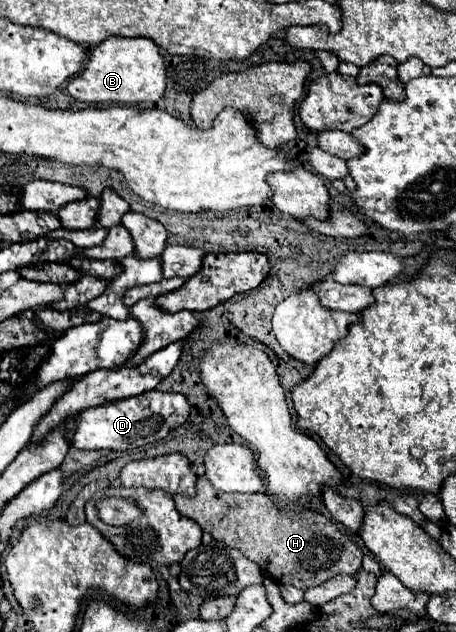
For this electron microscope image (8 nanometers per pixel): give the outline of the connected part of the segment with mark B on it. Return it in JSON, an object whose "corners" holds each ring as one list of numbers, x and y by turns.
{"corners":[[108,37,100,45,90,51,90,59,86,69,70,81,68,93,84,103,98,105,114,105,114,103,156,103,166,89,166,65,164,57,160,57,158,45,148,39,124,39,124,37]]}

